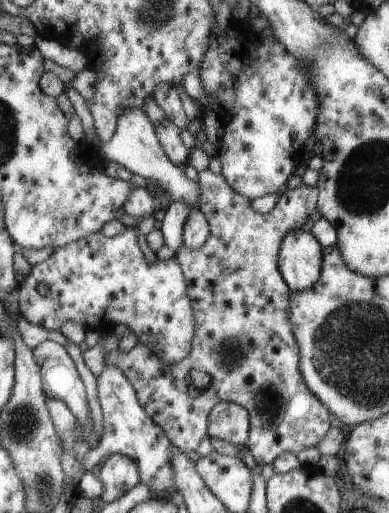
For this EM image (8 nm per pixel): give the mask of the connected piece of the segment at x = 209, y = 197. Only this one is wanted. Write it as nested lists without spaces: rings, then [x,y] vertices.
[[[207,168],[198,173],[198,177],[198,187],[200,188],[199,209],[208,222],[208,235],[203,241],[203,244],[196,249],[192,249],[181,243],[176,248],[173,256],[176,258],[176,261],[180,263],[180,269],[184,271],[184,279],[187,283],[187,295],[191,299],[192,311],[196,319],[196,330],[192,338],[192,348],[189,349],[187,356],[182,358],[179,362],[163,367],[160,363],[160,358],[152,350],[152,347],[146,347],[137,342],[127,353],[121,352],[118,347],[111,350],[111,352],[107,352],[103,358],[104,366],[117,366],[124,372],[135,388],[136,397],[139,399],[141,406],[143,406],[144,410],[152,417],[153,422],[157,423],[157,426],[161,427],[161,430],[164,430],[164,434],[168,437],[171,446],[177,447],[180,451],[184,451],[185,453],[195,451],[199,442],[207,436],[207,418],[213,405],[216,405],[219,401],[231,401],[242,406],[250,416],[250,425],[244,446],[249,450],[256,464],[261,467],[263,464],[269,464],[275,461],[281,453],[297,453],[299,450],[309,448],[310,446],[316,447],[321,438],[323,438],[323,435],[329,430],[329,426],[331,426],[331,424],[329,424],[330,412],[328,411],[328,407],[308,389],[308,386],[305,386],[303,376],[298,369],[299,351],[297,350],[295,335],[291,330],[291,323],[288,319],[287,310],[291,292],[289,292],[288,286],[281,276],[279,269],[279,250],[281,241],[284,240],[284,236],[288,232],[300,229],[301,225],[307,220],[307,217],[309,217],[309,214],[316,209],[316,198],[319,196],[319,191],[315,185],[300,185],[293,189],[285,189],[280,192],[275,206],[273,206],[269,212],[259,214],[252,207],[251,201],[243,195],[237,194],[236,191],[228,185],[228,182],[222,175],[216,176]]]

